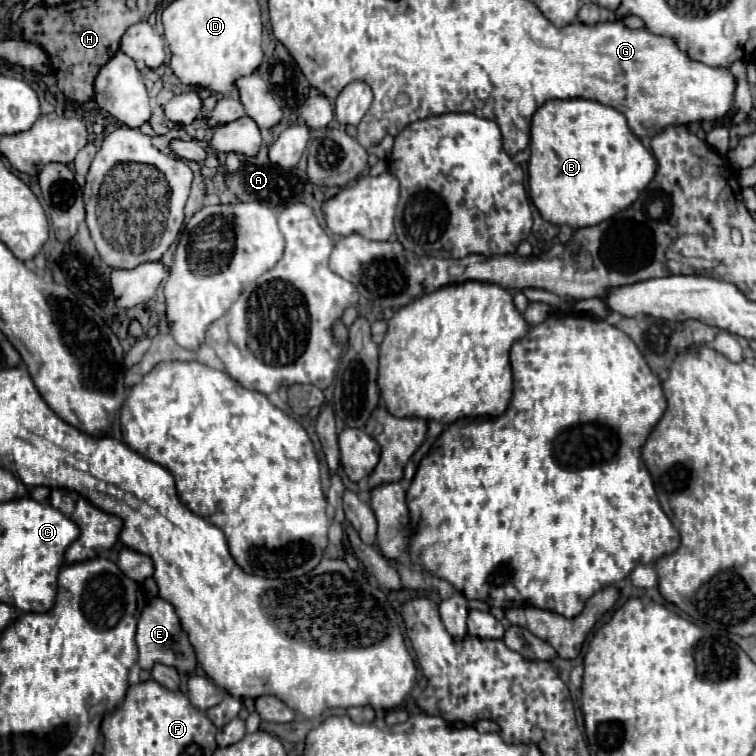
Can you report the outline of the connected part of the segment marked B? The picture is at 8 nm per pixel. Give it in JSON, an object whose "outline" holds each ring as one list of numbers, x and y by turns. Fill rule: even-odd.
{"outline":[[556,99,544,103,532,117,530,149,529,198,538,207,540,215,552,225,570,225,578,229,602,223,604,219,610,219,612,215,624,211,624,207,630,207,638,199,640,191,644,191,644,187,652,181,652,175,656,175,656,157,628,129,626,117,598,101]]}

